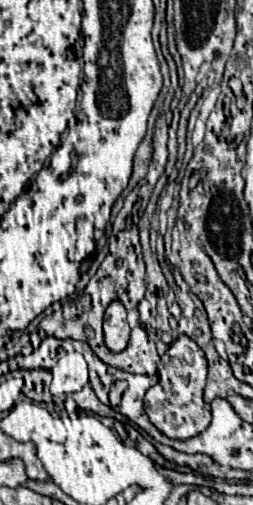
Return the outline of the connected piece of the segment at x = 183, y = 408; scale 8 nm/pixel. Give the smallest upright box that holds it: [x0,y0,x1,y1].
[145,335,211,439]

